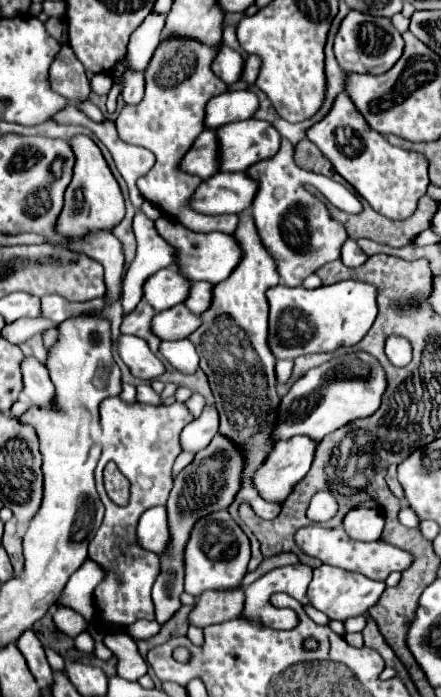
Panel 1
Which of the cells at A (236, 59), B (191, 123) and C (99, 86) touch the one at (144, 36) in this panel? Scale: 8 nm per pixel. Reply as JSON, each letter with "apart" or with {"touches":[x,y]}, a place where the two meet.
{"A":"apart","B":{"touches":[152,55]},"C":{"touches":[112,83]}}

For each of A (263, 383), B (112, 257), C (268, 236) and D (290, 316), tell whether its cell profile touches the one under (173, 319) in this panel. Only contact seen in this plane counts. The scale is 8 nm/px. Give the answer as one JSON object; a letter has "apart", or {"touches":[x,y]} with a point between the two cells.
{"A":{"touches":[198,327]},"B":"apart","C":"apart","D":"apart"}

